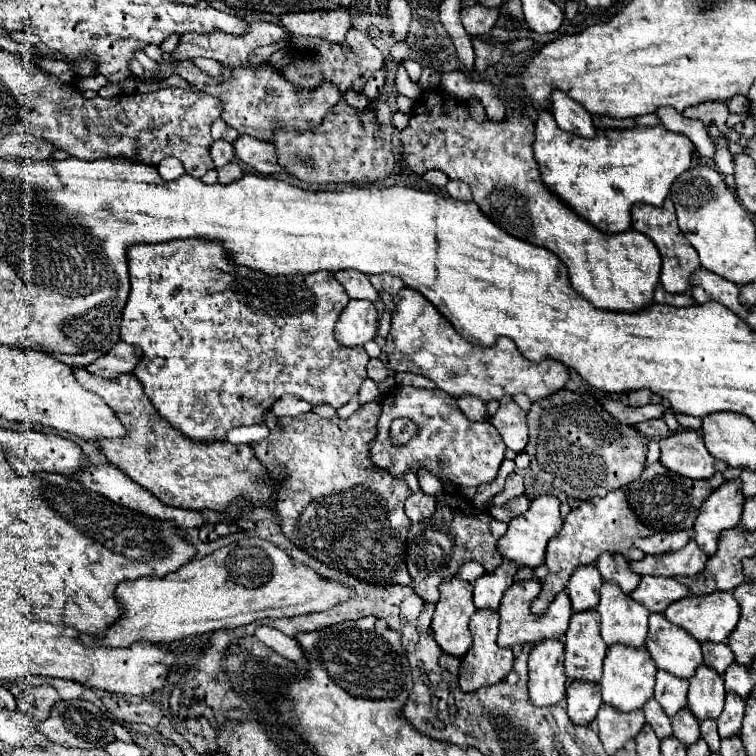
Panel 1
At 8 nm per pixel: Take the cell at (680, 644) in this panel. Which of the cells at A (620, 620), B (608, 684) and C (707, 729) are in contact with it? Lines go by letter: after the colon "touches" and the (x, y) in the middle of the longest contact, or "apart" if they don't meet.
A: touches (647, 629)
B: touches (651, 658)
C: apart

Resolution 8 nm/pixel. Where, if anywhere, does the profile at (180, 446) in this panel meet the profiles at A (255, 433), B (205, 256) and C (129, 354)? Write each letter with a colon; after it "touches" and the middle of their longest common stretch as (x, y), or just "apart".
A: touches (237, 443)
B: touches (167, 420)
C: touches (103, 376)

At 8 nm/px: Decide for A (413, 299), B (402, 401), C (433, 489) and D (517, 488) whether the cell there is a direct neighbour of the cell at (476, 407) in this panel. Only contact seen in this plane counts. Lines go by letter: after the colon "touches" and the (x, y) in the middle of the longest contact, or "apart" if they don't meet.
A: touches (472, 396)
B: touches (465, 416)
C: apart
D: apart

